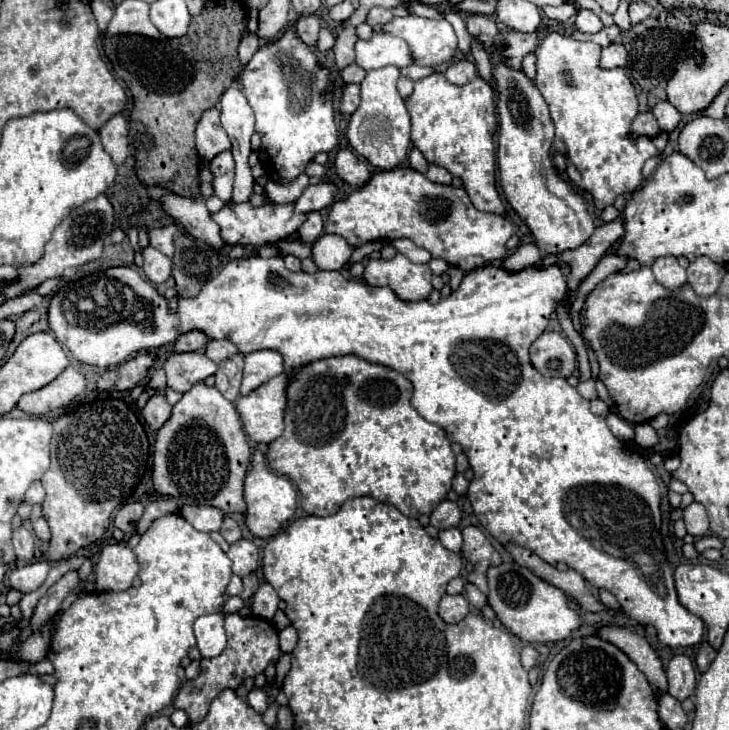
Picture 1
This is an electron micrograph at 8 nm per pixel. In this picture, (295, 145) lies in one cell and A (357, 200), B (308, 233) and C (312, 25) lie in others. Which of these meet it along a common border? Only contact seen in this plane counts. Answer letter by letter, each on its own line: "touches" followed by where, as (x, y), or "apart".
A: apart
B: apart
C: touches (300, 38)

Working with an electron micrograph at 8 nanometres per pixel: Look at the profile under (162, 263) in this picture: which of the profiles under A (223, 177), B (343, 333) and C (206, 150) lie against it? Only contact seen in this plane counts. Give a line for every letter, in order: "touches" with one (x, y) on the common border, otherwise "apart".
A: apart
B: touches (147, 278)
C: apart

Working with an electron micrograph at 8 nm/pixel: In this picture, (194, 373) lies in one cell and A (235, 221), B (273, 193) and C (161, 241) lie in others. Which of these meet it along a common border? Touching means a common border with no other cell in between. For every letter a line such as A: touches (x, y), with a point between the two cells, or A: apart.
A: apart
B: apart
C: apart

